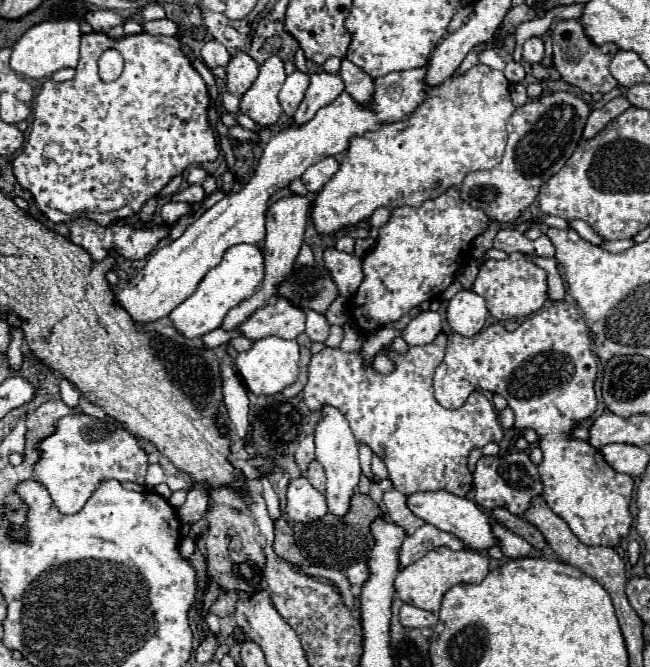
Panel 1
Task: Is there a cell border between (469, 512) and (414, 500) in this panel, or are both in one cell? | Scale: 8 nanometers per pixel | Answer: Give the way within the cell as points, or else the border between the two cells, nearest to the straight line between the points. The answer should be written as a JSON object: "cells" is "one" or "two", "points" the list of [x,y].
{"cells":"one","points":[[459,503],[430,502]]}

